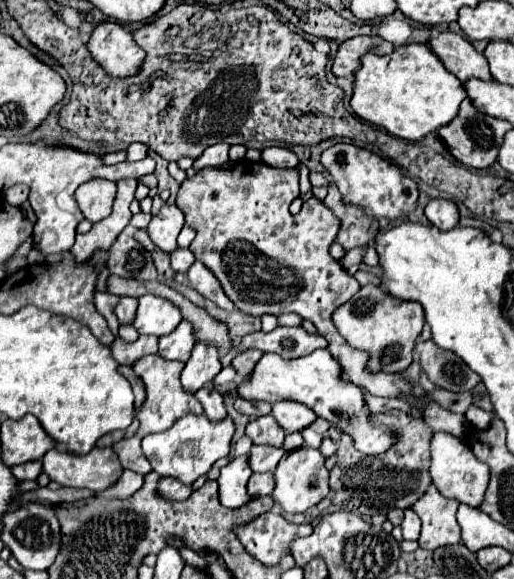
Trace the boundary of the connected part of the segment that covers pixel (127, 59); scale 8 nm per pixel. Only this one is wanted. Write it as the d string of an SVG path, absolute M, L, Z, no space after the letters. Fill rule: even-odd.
M100 22L88 40L88 50L94 60L104 66L112 76L126 78L140 70L144 60L144 50L134 42L132 32L128 32L118 22Z

